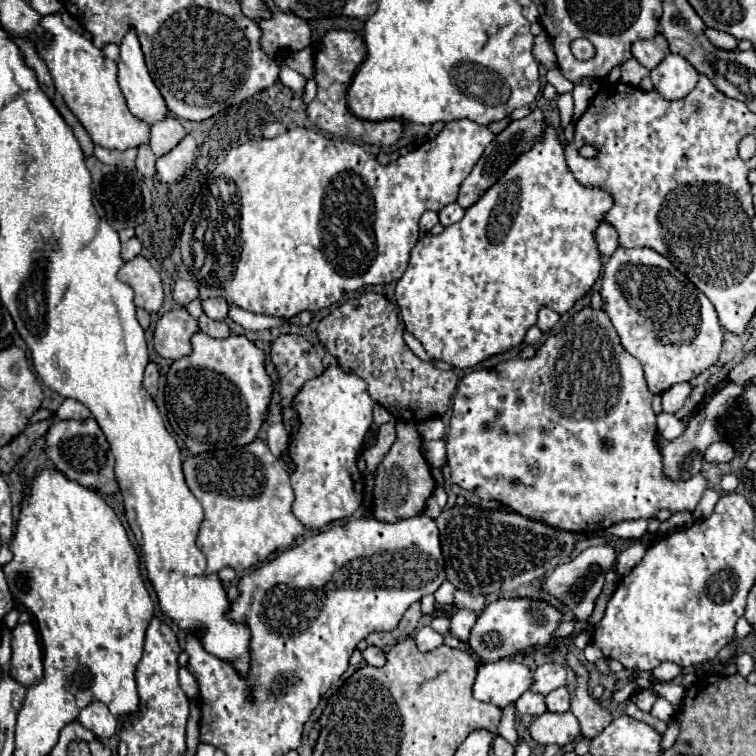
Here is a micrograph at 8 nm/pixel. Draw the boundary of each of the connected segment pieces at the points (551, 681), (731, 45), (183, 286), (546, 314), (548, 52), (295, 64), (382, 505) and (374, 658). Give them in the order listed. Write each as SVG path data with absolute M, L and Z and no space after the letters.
M546 662L534 670L534 684L532 692L538 694L550 694L552 690L566 684L566 668L556 662Z
M706 28L706 38L716 46L716 48L722 48L722 50L736 50L738 46L738 40L726 32L720 32L720 30L714 30L714 28Z
M176 280L172 296L180 306L188 306L192 300L198 298L198 288L192 280Z
M542 308L542 310L538 312L538 324L536 324L536 326L538 326L542 332L550 332L558 322L560 322L560 316L558 316L554 310Z
M544 32L540 36L536 36L536 44L534 44L534 56L536 60L546 66L548 70L556 68L556 56L554 56L554 48L552 48L552 40L550 36L546 36Z
M304 48L296 54L290 54L282 60L286 66L298 70L304 78L310 78L314 74L314 60L312 60L312 48Z
M398 422L396 426L398 438L384 456L384 460L378 466L376 472L376 484L374 484L374 518L380 522L398 522L406 518L414 518L424 512L424 504L434 492L434 478L430 474L430 466L422 456L420 450L420 436L416 432L414 424Z
M368 646L368 648L362 652L362 658L364 658L370 666L376 666L376 668L384 666L384 662L386 662L384 652L382 652L380 648L376 648L376 646Z

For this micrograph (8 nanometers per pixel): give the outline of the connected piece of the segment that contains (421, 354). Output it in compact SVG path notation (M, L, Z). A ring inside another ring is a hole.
M405 331L403 335L407 346L418 356L421 360L431 362L433 359L426 353L422 344L412 334Z

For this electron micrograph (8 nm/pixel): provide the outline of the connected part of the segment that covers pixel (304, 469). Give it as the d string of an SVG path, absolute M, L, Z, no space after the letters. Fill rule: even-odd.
M332 366L332 368L324 370L322 376L306 382L304 388L300 390L300 394L296 396L296 410L300 416L300 432L296 434L292 448L290 448L290 458L296 464L296 470L290 476L294 494L296 494L292 512L306 528L320 530L320 528L332 524L334 520L352 516L358 510L358 506L362 502L362 486L358 484L358 476L362 476L362 474L358 472L356 456L358 456L358 450L372 426L372 408L374 408L374 400L368 396L366 382L362 378L358 378L356 374L342 372L340 366Z

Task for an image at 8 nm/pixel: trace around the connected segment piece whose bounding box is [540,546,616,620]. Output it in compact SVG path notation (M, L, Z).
M594 546L594 548L588 548L582 554L578 554L574 560L560 564L550 574L546 574L542 578L540 588L542 588L542 592L552 594L554 598L558 598L558 602L562 606L566 606L574 614L574 618L588 620L588 616L594 610L594 602L596 602L596 598L602 592L604 576L614 566L614 558L616 558L616 554L614 554L614 550L610 546Z

